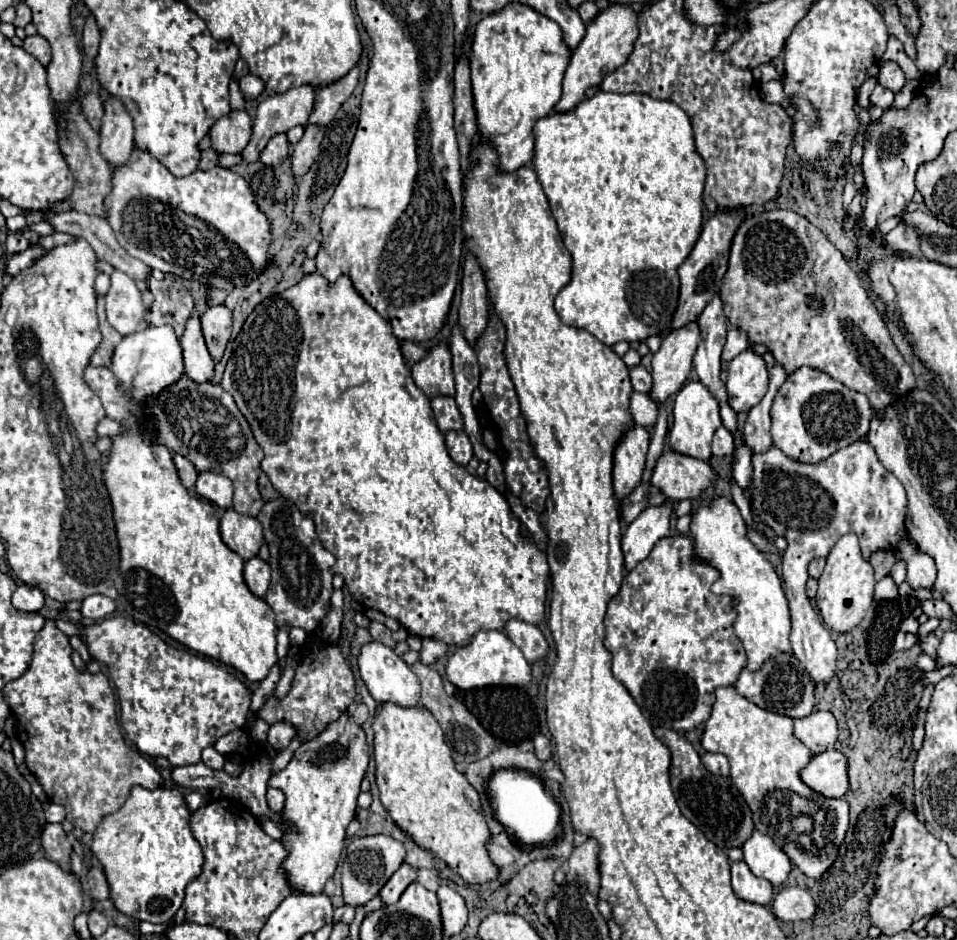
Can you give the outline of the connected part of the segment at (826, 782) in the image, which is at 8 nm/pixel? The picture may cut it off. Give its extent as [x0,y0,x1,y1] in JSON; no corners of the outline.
[800,748,848,798]

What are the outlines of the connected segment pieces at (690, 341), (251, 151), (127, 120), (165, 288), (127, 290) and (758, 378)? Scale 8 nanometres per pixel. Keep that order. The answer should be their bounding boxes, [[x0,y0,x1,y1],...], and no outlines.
[[648,322,700,404],[240,86,316,164],[100,96,134,168],[146,276,194,338],[106,270,144,334],[726,348,768,414]]

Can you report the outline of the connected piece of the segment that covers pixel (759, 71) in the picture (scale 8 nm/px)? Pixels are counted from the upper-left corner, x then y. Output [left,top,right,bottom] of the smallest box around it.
[754,64,782,82]

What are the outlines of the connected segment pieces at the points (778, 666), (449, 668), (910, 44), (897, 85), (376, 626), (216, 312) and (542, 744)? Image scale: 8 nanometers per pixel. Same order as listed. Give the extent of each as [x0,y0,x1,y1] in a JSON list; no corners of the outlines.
[[734,652,816,720],[446,630,530,690],[884,4,916,60],[878,62,906,92],[368,622,396,648],[200,306,232,362],[534,734,552,762]]

